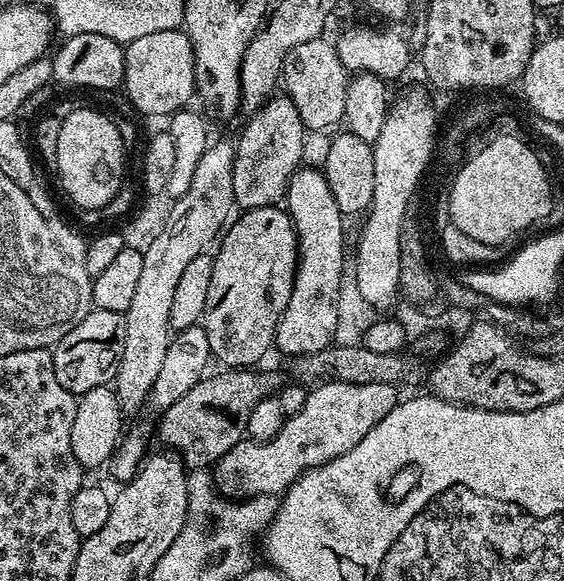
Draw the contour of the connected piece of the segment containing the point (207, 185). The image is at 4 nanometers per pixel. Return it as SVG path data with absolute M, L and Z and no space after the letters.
M232 138L221 139L218 143L217 140L210 142L203 157L199 157L199 165L195 165L191 189L172 200L173 208L169 216L164 216L161 230L141 251L143 269L139 272L131 305L123 312L125 348L115 380L117 398L126 412L146 402L151 385L155 385L155 377L163 365L163 356L167 353L171 338L171 300L175 297L179 276L187 270L188 263L203 254L208 248L205 246L213 238L214 242L222 234L230 218L229 210L234 210L233 158L236 152Z

